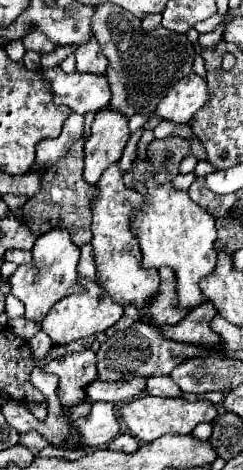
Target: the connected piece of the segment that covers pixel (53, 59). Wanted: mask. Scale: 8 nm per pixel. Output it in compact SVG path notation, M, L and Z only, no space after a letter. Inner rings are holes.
M55 48L51 54L41 54L41 66L43 68L55 68L61 64L63 58L67 58L69 54L73 54L77 48Z

